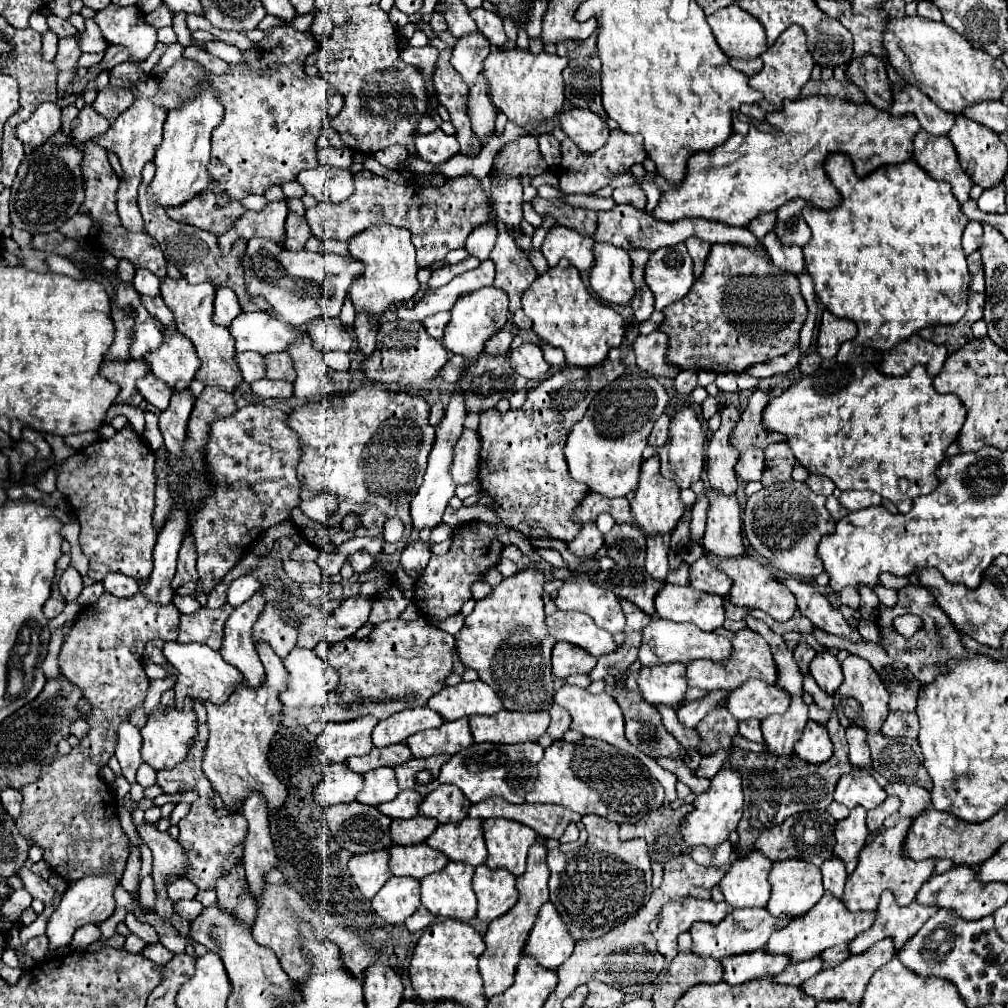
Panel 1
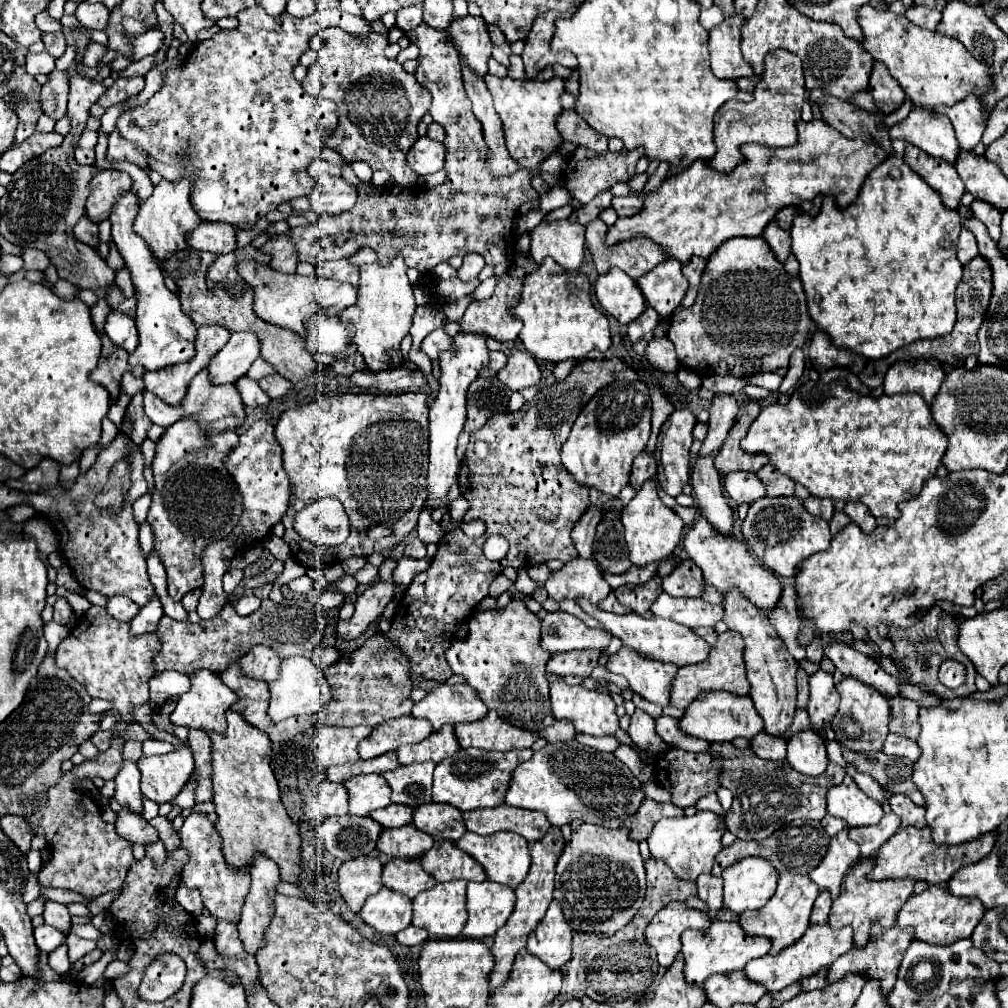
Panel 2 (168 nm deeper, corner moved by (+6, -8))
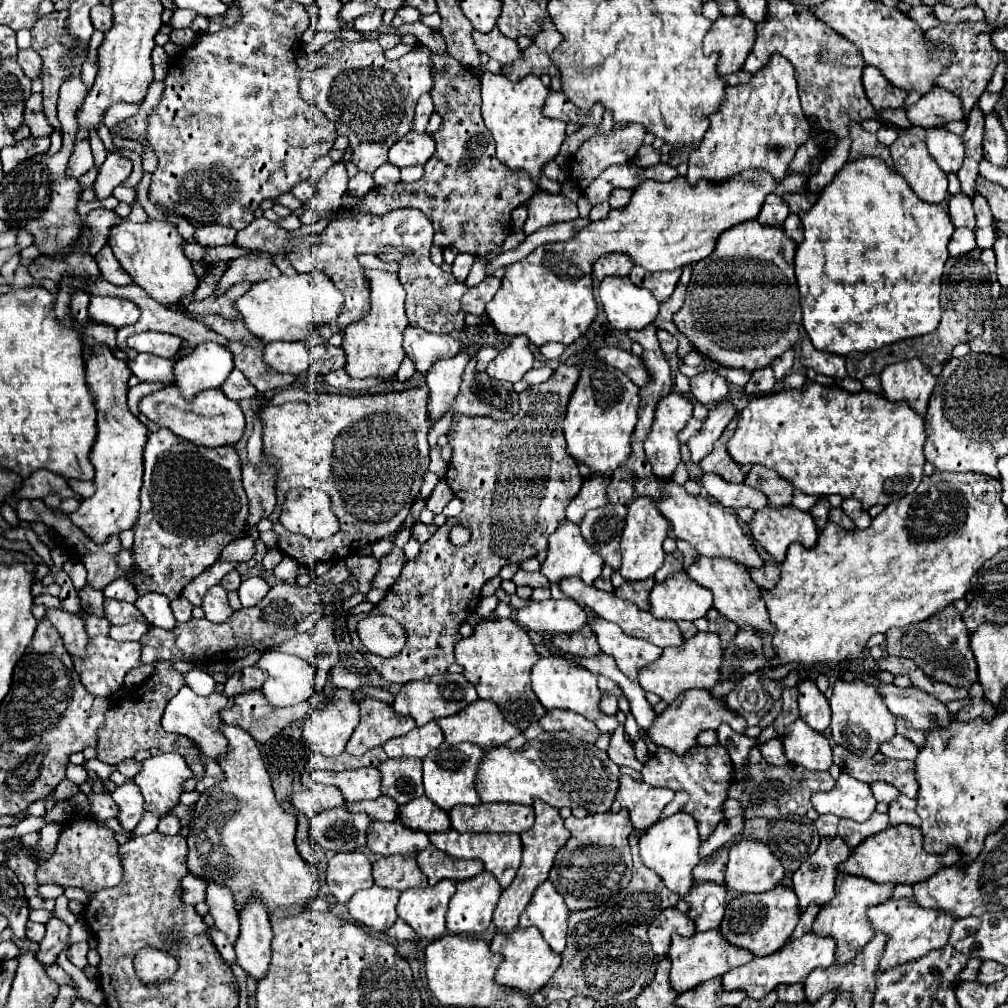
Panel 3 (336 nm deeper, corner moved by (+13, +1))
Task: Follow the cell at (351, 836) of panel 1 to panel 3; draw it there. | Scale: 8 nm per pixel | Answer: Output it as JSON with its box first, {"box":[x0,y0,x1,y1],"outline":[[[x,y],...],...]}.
{"box":[309,808,371,852],"outline":[[[333,808],[317,814],[311,820],[309,838],[331,852],[355,852],[365,846],[365,834],[371,818],[353,814],[343,808]]]}

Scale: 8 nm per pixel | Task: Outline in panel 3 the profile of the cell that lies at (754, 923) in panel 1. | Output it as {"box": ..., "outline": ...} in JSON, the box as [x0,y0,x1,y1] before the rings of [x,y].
{"box":[667,930,753,994],"outline":[[[709,930],[709,932],[703,932],[703,934],[695,934],[695,936],[689,936],[689,938],[683,938],[683,936],[673,936],[671,938],[671,948],[667,952],[669,960],[671,960],[671,972],[669,972],[669,982],[673,986],[673,990],[677,990],[679,994],[681,992],[687,992],[699,984],[703,984],[705,980],[711,980],[711,978],[719,978],[723,976],[725,972],[729,972],[731,968],[737,968],[737,966],[743,966],[747,964],[749,960],[753,960],[753,956],[749,954],[749,950],[743,950],[743,948],[733,948],[731,944],[727,944],[721,934],[715,930]]]}

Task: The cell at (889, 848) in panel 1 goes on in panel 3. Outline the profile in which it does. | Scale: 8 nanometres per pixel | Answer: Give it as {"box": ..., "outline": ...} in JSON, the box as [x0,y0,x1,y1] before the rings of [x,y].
{"box":[813,874,893,966],"outline":[[[837,874],[837,882],[835,882],[835,898],[825,904],[815,922],[813,922],[813,932],[817,936],[829,936],[835,940],[837,948],[835,948],[835,964],[843,966],[849,960],[853,960],[863,946],[873,938],[873,930],[871,924],[867,920],[867,910],[871,906],[877,906],[885,900],[889,900],[893,896],[893,884],[873,884],[871,880],[863,880],[857,876],[849,876],[849,874]]]}

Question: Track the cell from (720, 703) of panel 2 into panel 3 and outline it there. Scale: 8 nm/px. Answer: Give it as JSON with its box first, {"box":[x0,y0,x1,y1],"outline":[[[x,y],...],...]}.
{"box":[647,690,747,756],"outline":[[[689,690],[689,692],[681,692],[681,696],[677,696],[677,700],[673,704],[669,704],[659,716],[657,720],[653,720],[653,728],[649,728],[647,736],[653,744],[669,748],[673,752],[677,752],[679,756],[683,756],[689,748],[693,748],[697,744],[697,736],[705,730],[717,730],[719,724],[729,724],[737,734],[743,734],[747,730],[747,722],[741,716],[733,716],[719,700],[715,700],[707,690]]]}

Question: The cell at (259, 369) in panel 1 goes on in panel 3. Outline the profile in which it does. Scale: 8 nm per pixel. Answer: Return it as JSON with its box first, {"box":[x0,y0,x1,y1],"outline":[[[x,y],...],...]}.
{"box":[265,342,309,374],"outline":[[[271,342],[265,346],[265,362],[277,372],[301,374],[309,368],[309,344],[303,342]]]}

